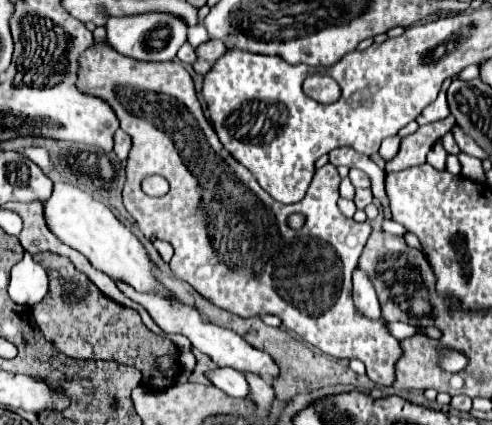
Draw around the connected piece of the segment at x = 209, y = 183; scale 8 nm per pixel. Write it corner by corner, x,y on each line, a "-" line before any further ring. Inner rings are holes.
95,43
81,53
77,89
81,89
85,95
105,99
105,103
109,103
115,111
121,129
131,137
133,145
125,169
123,205
149,241
161,239
173,245
175,257
169,265
175,277
187,281
213,305
235,315
277,315
281,317
283,327
295,331
323,353
337,359
361,359
367,367
367,377
373,383
393,383
395,363
401,357
399,339
389,333
383,319
377,319
375,323
373,319
365,319
365,315
355,309
351,297
351,273
357,267
359,255
371,235
371,225
347,219
339,211
337,199
341,177
335,165
327,163
317,169
303,201
295,205
275,201
261,189
251,171
241,167
241,163
237,163
219,143
219,137
197,99
191,75
175,61
145,63
127,59
125,55
113,51
107,43
-
145,175
163,175
171,185
169,193
165,197
147,197
141,191
141,179
-
293,213
305,215
305,225
301,229
291,229
287,225
287,217

